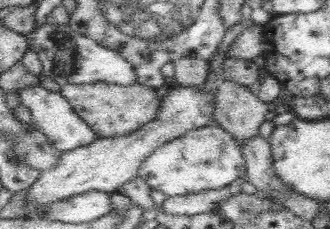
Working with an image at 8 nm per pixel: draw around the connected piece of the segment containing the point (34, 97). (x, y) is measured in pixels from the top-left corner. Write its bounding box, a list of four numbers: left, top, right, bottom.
[17,84,99,153]

